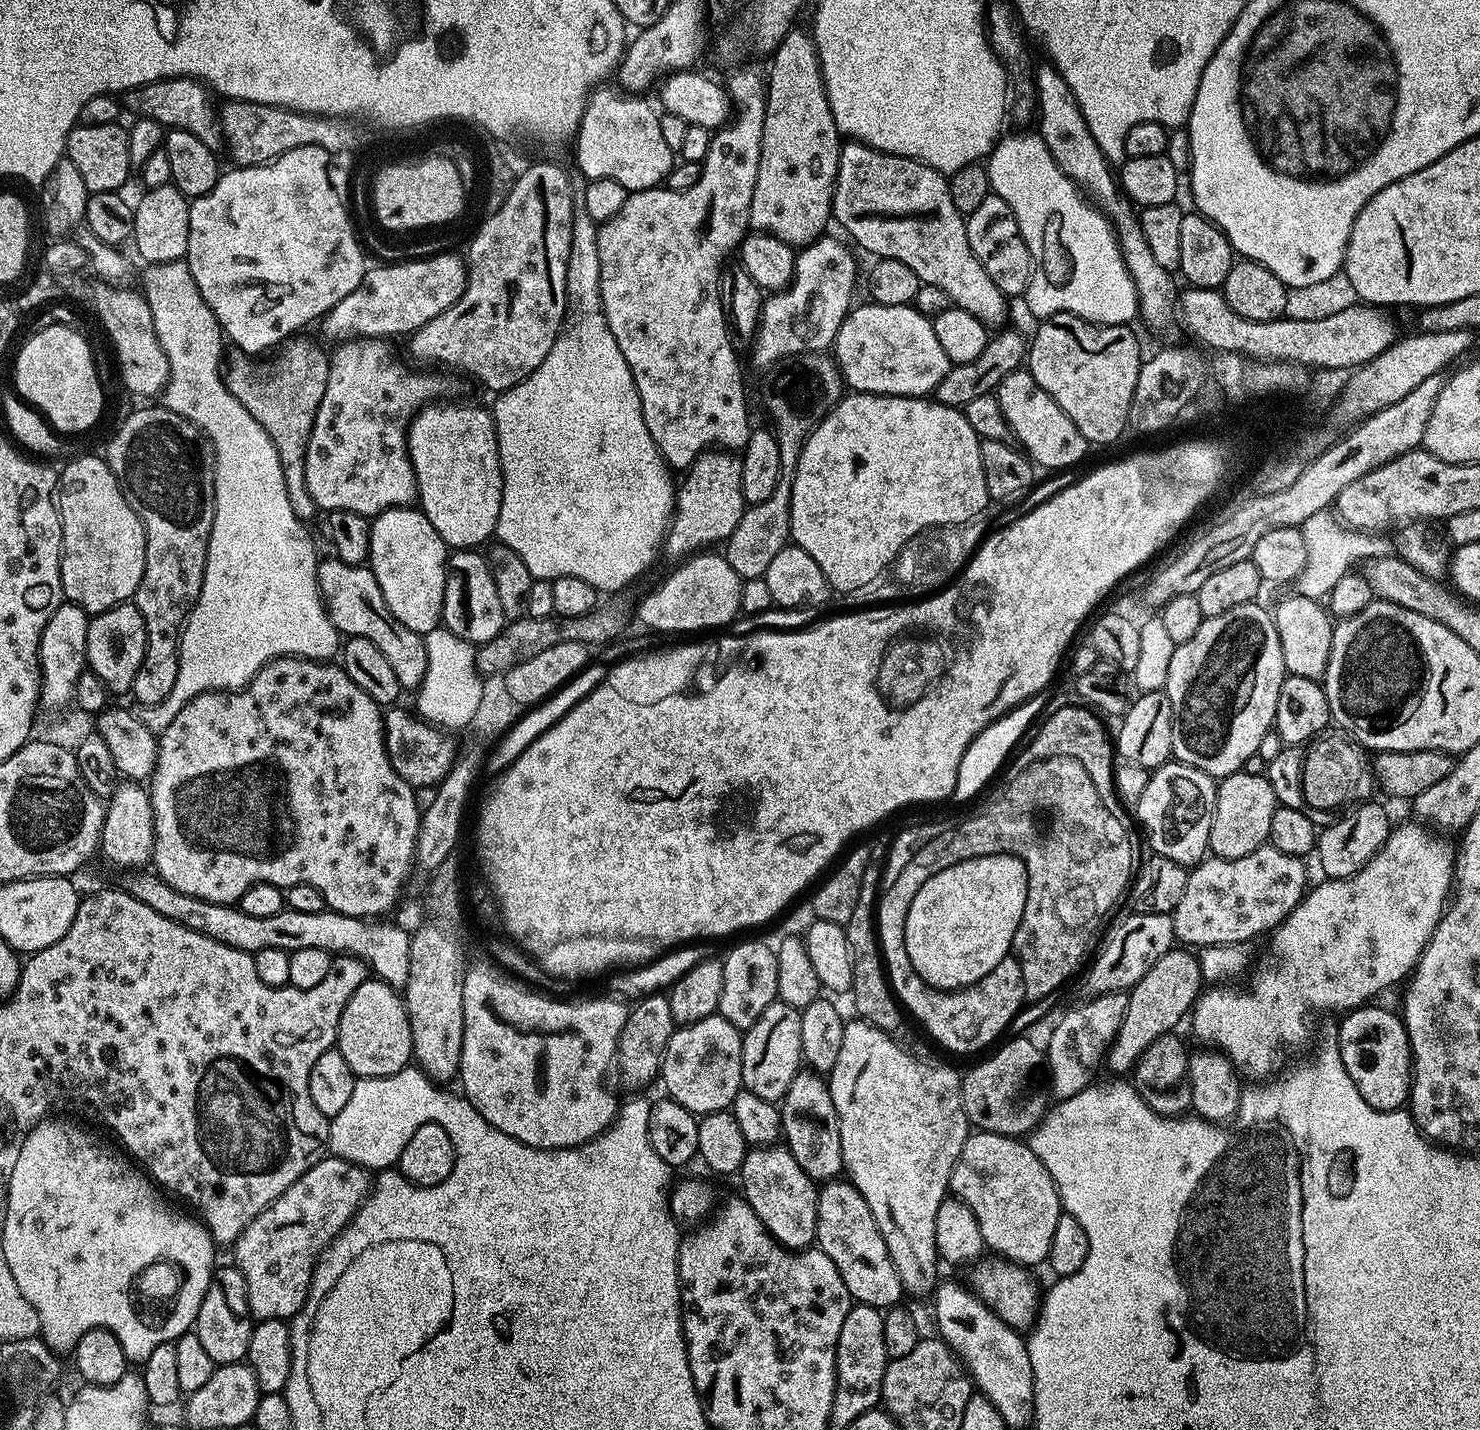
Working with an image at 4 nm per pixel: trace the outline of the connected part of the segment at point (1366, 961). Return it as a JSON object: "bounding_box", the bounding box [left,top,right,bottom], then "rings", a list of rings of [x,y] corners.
{"bounding_box":[1190,822,1454,1077],"rings":[[[1415,822],[1416,824],[1400,824],[1391,829],[1389,831],[1388,837],[1386,838],[1386,842],[1383,846],[1378,850],[1378,854],[1374,854],[1374,858],[1370,858],[1370,862],[1366,862],[1366,866],[1362,866],[1362,870],[1358,872],[1358,874],[1354,874],[1352,877],[1350,877],[1349,880],[1330,880],[1325,879],[1323,881],[1324,884],[1320,884],[1315,888],[1315,886],[1309,887],[1307,891],[1304,893],[1303,900],[1300,901],[1300,905],[1297,906],[1292,913],[1286,917],[1286,919],[1279,924],[1279,926],[1274,929],[1274,931],[1271,933],[1272,936],[1272,945],[1268,948],[1268,953],[1265,954],[1264,957],[1261,958],[1260,961],[1255,961],[1254,967],[1251,969],[1250,977],[1252,976],[1252,985],[1249,986],[1249,988],[1228,988],[1232,986],[1212,986],[1209,988],[1212,988],[1209,990],[1201,991],[1201,994],[1199,998],[1196,999],[1196,1003],[1190,1013],[1190,1021],[1192,1020],[1192,1032],[1194,1035],[1196,1035],[1196,1040],[1198,1043],[1197,1045],[1203,1046],[1205,1049],[1208,1050],[1215,1050],[1217,1052],[1223,1052],[1225,1056],[1228,1057],[1228,1059],[1236,1066],[1237,1069],[1245,1077],[1248,1076],[1268,1076],[1271,1074],[1271,1072],[1279,1073],[1281,1069],[1285,1067],[1284,1059],[1287,1058],[1288,1055],[1291,1054],[1292,1051],[1295,1050],[1295,1048],[1300,1048],[1303,1046],[1304,1043],[1308,1040],[1308,1020],[1307,1016],[1311,1014],[1311,1012],[1340,1012],[1339,1014],[1347,1014],[1352,1011],[1353,1008],[1362,1008],[1365,1007],[1369,1002],[1375,1001],[1372,1000],[1375,998],[1376,995],[1379,994],[1379,992],[1384,992],[1387,990],[1388,987],[1391,986],[1391,984],[1396,984],[1399,982],[1400,979],[1403,981],[1405,977],[1409,975],[1415,969],[1415,966],[1418,961],[1420,961],[1420,955],[1423,954],[1424,948],[1428,943],[1430,942],[1430,938],[1434,934],[1434,930],[1438,926],[1438,922],[1440,921],[1441,916],[1444,914],[1444,910],[1446,905],[1449,903],[1450,900],[1450,893],[1453,891],[1454,888],[1454,848],[1452,845],[1452,848],[1450,845],[1447,844],[1444,840],[1432,840],[1433,833],[1429,831],[1427,827],[1423,823]]]}

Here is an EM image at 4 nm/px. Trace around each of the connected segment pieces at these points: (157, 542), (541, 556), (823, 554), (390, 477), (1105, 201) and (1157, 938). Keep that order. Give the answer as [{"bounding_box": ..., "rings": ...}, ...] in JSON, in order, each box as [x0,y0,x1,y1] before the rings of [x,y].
[{"bounding_box":[106,406,214,705],"rings":[[[157,406],[157,408],[140,408],[137,412],[132,412],[128,417],[124,420],[124,425],[121,426],[120,429],[117,430],[116,433],[112,436],[112,441],[108,444],[108,452],[106,451],[106,459],[108,465],[110,466],[110,470],[114,474],[114,478],[118,483],[120,483],[120,490],[124,493],[124,497],[126,498],[126,502],[131,508],[134,510],[134,514],[138,514],[138,518],[144,524],[144,533],[146,534],[146,566],[144,567],[144,573],[142,574],[142,582],[138,586],[138,590],[136,591],[136,595],[134,597],[134,603],[136,605],[137,610],[142,614],[142,618],[144,619],[144,625],[146,626],[146,650],[144,651],[144,657],[142,658],[142,666],[138,666],[138,674],[134,674],[134,682],[132,683],[132,690],[130,693],[131,699],[136,699],[135,703],[137,705],[142,704],[161,704],[162,701],[166,698],[166,694],[170,694],[170,689],[174,686],[174,678],[178,678],[178,654],[176,653],[178,649],[180,649],[180,630],[184,627],[184,621],[188,619],[188,614],[192,610],[192,605],[195,604],[196,599],[198,598],[198,594],[202,590],[202,578],[204,577],[204,567],[206,566],[206,554],[208,553],[208,539],[210,538],[210,534],[212,533],[212,523],[214,522],[214,460],[210,455],[210,445],[204,435],[203,432],[200,431],[196,425],[191,424],[186,418],[182,418],[178,414],[174,414],[168,408],[163,406]]]},{"bounding_box":[490,187,674,594],"rings":[[[583,187],[572,189],[572,205],[574,206],[574,222],[570,236],[570,258],[566,262],[566,294],[568,306],[566,319],[554,346],[550,346],[550,354],[542,358],[542,366],[534,370],[518,386],[499,393],[496,400],[490,404],[492,420],[496,424],[498,438],[498,454],[502,470],[502,510],[498,514],[498,522],[494,533],[499,543],[506,545],[522,562],[526,562],[526,570],[537,580],[557,580],[560,576],[583,578],[590,582],[601,593],[612,591],[616,594],[619,588],[624,588],[635,576],[644,572],[644,567],[661,551],[664,533],[668,530],[668,521],[672,518],[674,507],[674,480],[670,469],[660,456],[658,446],[654,446],[654,438],[650,438],[650,430],[646,430],[646,422],[642,418],[640,395],[634,386],[634,378],[630,374],[630,366],[626,358],[622,358],[622,350],[618,350],[618,341],[610,334],[610,326],[604,317],[602,294],[600,293],[600,271],[602,265],[598,262],[598,225],[586,211],[586,194]]]},{"bounding_box":[790,392,989,592],"rings":[[[852,392],[845,395],[809,432],[808,440],[800,451],[790,494],[791,543],[797,548],[806,550],[806,554],[810,554],[814,562],[818,562],[818,570],[822,570],[829,589],[856,592],[859,588],[874,583],[879,578],[880,571],[887,564],[889,567],[895,561],[896,556],[904,549],[906,542],[910,542],[912,536],[917,536],[926,528],[943,528],[946,524],[961,524],[981,515],[985,511],[984,507],[989,507],[986,478],[982,474],[980,441],[979,434],[974,430],[974,426],[970,426],[970,422],[966,422],[961,409],[938,404],[935,399],[918,396],[875,396],[865,392]]]},{"bounding_box":[304,340,448,518],"rings":[[[346,340],[335,345],[336,353],[333,351],[328,361],[326,394],[322,394],[304,459],[310,498],[325,513],[350,510],[375,518],[388,508],[407,508],[417,503],[416,475],[408,457],[408,425],[421,408],[447,397],[448,380],[431,376],[428,370],[411,372],[392,357],[386,345],[384,340]]]},{"bounding_box":[1034,62,1178,332],"rings":[[[1044,62],[1044,65],[1034,72],[1036,86],[1036,102],[1034,105],[1034,120],[1040,128],[1038,135],[1044,140],[1053,155],[1054,162],[1062,172],[1070,177],[1080,192],[1091,203],[1096,205],[1102,215],[1112,224],[1116,231],[1116,240],[1126,262],[1126,270],[1130,270],[1130,278],[1136,283],[1138,294],[1138,316],[1145,320],[1154,331],[1160,332],[1174,324],[1176,305],[1178,303],[1178,287],[1172,279],[1173,273],[1158,266],[1154,256],[1150,254],[1150,246],[1146,246],[1146,238],[1142,235],[1140,217],[1131,200],[1124,195],[1117,173],[1104,152],[1101,151],[1096,139],[1090,134],[1088,123],[1084,120],[1082,110],[1062,74],[1055,64]]]},{"bounding_box":[1083,912,1176,998],"rings":[[[1132,912],[1115,928],[1116,925],[1103,941],[1102,947],[1095,953],[1096,961],[1093,964],[1091,961],[1083,973],[1085,997],[1091,998],[1111,992],[1128,992],[1142,978],[1142,974],[1146,974],[1146,970],[1150,970],[1150,966],[1154,966],[1154,962],[1162,958],[1162,954],[1166,954],[1174,947],[1176,940],[1174,922],[1169,914]]]}]

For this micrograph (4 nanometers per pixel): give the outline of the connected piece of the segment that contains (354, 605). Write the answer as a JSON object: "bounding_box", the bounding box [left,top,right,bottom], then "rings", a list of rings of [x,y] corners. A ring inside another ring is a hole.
{"bounding_box":[316,558,428,689],"rings":[[[335,558],[321,559],[316,566],[316,577],[324,609],[337,632],[345,637],[370,638],[370,642],[374,642],[374,646],[386,654],[394,674],[398,674],[401,689],[419,688],[422,678],[426,676],[428,661],[424,637],[402,626],[402,622],[390,614],[390,606],[386,606],[386,598],[382,598],[382,586],[378,586],[378,578],[374,578],[372,569],[364,564],[347,564]]]}

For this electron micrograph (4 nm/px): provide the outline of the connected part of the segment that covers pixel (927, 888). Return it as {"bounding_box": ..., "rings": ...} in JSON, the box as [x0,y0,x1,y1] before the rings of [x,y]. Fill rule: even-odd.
{"bounding_box":[904,850,1027,992],"rings":[[[992,850],[982,858],[970,858],[938,870],[934,878],[922,885],[922,894],[916,896],[914,902],[910,902],[910,910],[906,910],[904,945],[910,966],[939,992],[957,992],[959,988],[978,983],[1012,952],[1014,934],[1026,910],[1027,893],[1026,866],[1020,857],[1010,853]]]}

